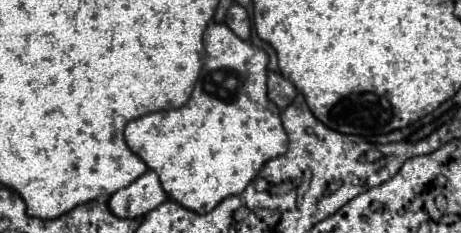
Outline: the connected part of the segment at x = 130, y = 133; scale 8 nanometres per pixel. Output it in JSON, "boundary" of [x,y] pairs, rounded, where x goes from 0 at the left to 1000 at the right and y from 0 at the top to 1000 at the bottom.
{"boundary":[[[456,99],[447,116],[443,202],[451,245],[412,433],[390,468],[338,476],[299,502],[269,554],[273,622],[317,700],[321,725],[343,742],[364,845],[430,923],[447,923],[482,854],[525,828],[577,691],[612,665],[625,639],[625,588],[607,528],[607,476],[577,416],[581,236],[512,159],[486,99]]]}

